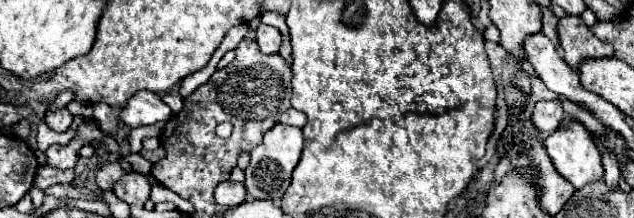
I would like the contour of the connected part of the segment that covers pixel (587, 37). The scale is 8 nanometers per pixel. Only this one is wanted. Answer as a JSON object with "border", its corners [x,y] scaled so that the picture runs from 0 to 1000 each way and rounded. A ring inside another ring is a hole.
{"border":[[[893,73],[880,101],[880,183],[890,275],[912,321],[927,266],[962,266],[968,248],[965,202],[943,183],[915,73]]]}

